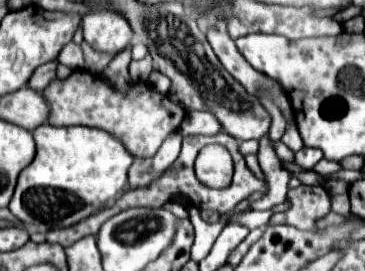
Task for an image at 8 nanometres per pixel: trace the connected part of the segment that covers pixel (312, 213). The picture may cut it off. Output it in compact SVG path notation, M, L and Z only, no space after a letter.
M300 185L288 193L292 207L273 214L270 225L288 224L302 231L316 231L316 221L330 213L330 193L322 185Z

